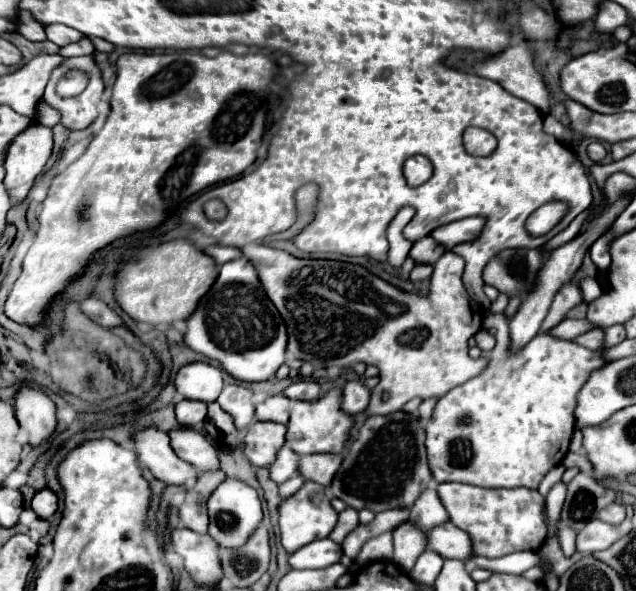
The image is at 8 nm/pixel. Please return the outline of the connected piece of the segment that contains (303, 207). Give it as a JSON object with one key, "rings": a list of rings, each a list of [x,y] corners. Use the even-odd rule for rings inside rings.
{"rings":[[[306,184],[302,186],[298,192],[296,192],[296,202],[298,202],[298,210],[300,210],[300,218],[298,222],[282,232],[282,240],[290,240],[294,234],[298,234],[314,216],[314,204],[316,204],[316,194],[318,194],[318,188],[314,184]]]}

